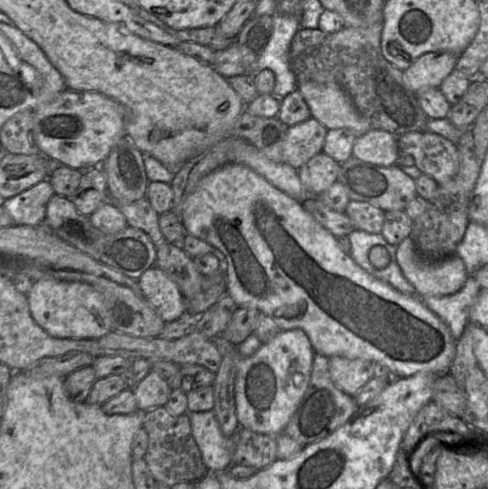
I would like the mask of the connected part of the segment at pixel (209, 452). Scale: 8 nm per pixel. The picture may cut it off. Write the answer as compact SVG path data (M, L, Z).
M213 409L187 413L192 436L205 466L210 472L227 471L233 465L234 437L226 437L222 433Z

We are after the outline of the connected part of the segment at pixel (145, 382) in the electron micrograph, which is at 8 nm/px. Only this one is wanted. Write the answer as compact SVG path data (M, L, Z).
M150 371L133 389L139 411L166 406L171 388L157 372Z

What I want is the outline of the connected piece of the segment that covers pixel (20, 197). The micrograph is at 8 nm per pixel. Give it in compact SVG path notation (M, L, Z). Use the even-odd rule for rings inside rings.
M46 179L14 197L2 200L1 205L13 220L12 226L40 226L45 221L46 205L54 194Z

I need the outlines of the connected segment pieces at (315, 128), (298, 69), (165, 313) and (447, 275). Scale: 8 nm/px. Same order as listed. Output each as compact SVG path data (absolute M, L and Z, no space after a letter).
M312 116L290 126L283 144L283 162L300 169L316 154L322 152L328 129Z
M383 15L379 21L366 27L344 26L341 30L328 33L319 28L299 29L290 44L289 64L298 82L337 83L352 98L356 109L371 124L372 129L390 132L396 137L409 132L426 132L428 116L416 99L416 94L405 84L403 71L385 59L381 50Z
M156 265L147 269L137 283L144 296L166 323L186 315L186 299L180 288Z
M411 236L397 246L396 260L404 277L413 285L420 298L453 295L461 290L467 279L464 262L458 255L454 254L440 260L427 259L419 253Z

